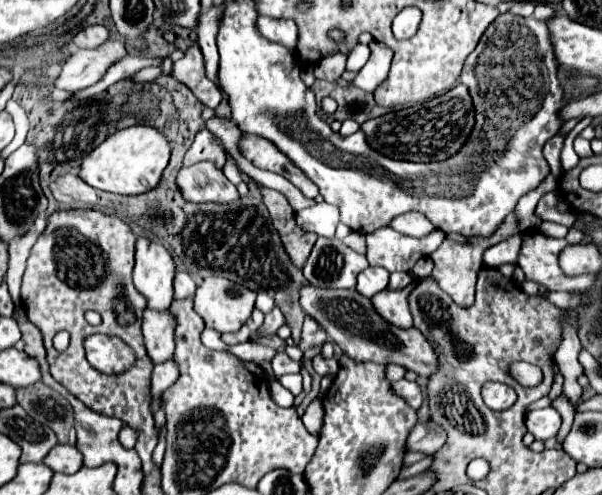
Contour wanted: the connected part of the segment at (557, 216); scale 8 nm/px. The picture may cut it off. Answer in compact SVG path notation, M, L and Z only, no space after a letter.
M551 191L551 193L545 193L537 207L535 207L535 215L539 215L539 219L545 219L543 215L547 215L547 221L553 221L553 223L561 223L565 227L571 227L573 221L575 221L575 215L571 213L561 213L557 209L557 203L559 203L559 191Z

